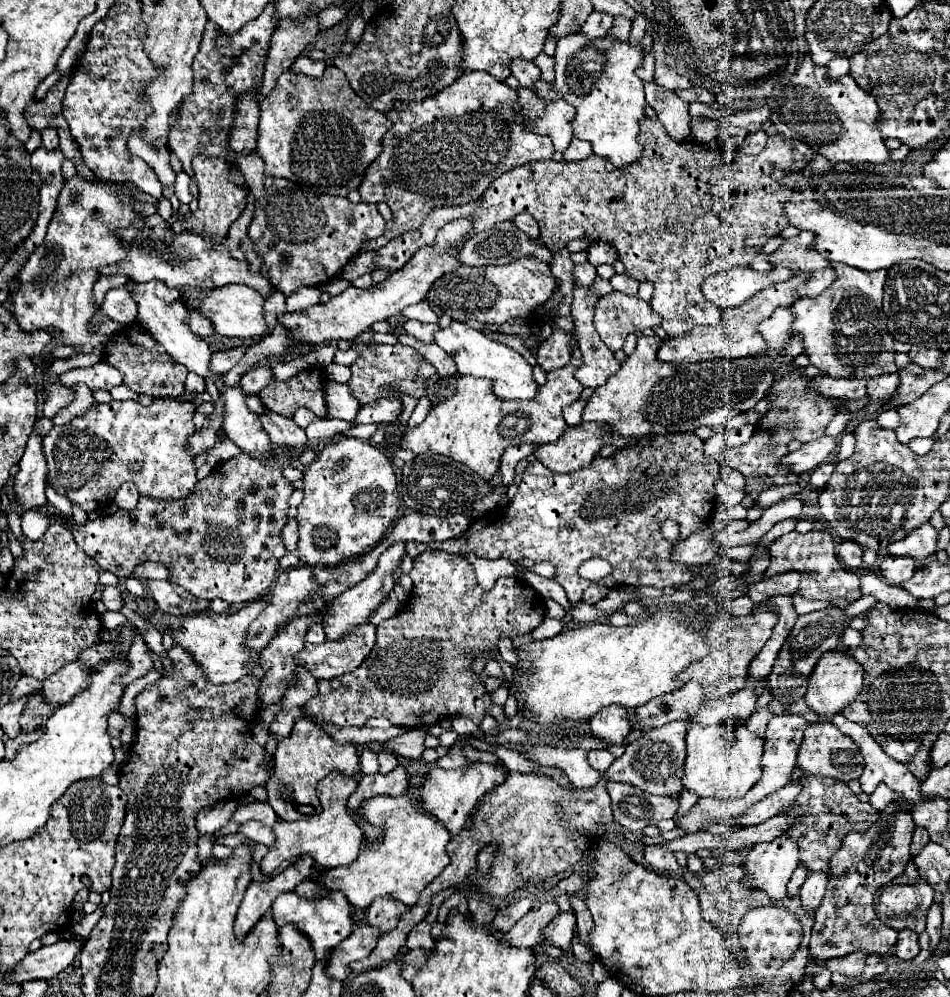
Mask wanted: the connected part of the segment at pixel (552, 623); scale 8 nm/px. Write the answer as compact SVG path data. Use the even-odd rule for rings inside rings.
M545 617L543 625L539 625L531 635L533 635L533 639L549 639L549 637L555 637L562 631L563 625L561 625L561 621Z

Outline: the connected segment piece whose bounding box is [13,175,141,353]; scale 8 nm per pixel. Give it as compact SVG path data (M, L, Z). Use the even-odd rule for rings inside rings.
M79 175L65 181L45 241L29 255L23 267L23 289L13 297L13 313L23 329L61 331L65 345L83 345L81 353L103 347L107 337L89 331L89 321L97 311L93 283L99 279L103 265L117 263L125 257L125 249L113 231L127 225L141 227L141 215L131 209L131 201L133 197L97 187Z

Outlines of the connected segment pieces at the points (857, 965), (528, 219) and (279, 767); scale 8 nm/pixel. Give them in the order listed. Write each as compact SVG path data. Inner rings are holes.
M849 953L847 957L833 957L827 961L827 969L845 977L859 977L865 967L865 957L867 953Z
M521 213L519 217L515 217L515 225L523 233L527 233L531 239L539 239L539 225L537 225L537 221L529 213Z
M299 719L293 725L291 735L279 741L273 759L275 759L275 775L271 777L271 781L267 781L265 789L267 789L269 805L285 821L299 819L295 805L315 805L315 787L327 773L335 769L347 775L359 773L357 747L335 743L317 723L309 719Z

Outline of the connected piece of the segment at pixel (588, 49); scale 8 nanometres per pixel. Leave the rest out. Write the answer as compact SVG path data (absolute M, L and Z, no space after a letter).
M575 33L569 39L561 39L555 51L555 91L563 93L563 99L577 109L573 119L573 135L589 141L593 153L611 159L613 165L633 163L643 145L639 143L639 125L645 119L645 93L643 81L635 75L639 61L643 61L645 37L639 45L629 41L617 41L615 37L601 37L587 41L585 35Z

